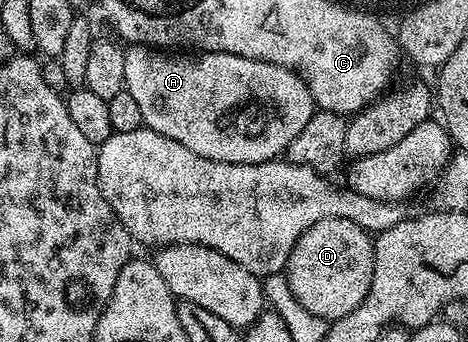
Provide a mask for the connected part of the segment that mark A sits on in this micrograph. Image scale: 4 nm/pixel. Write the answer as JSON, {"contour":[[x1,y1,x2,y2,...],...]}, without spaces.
{"contour":[[130,45,123,50,124,55,124,81,128,93,132,93,136,105,140,108,140,117,143,124,150,130,168,137,172,141,180,141,184,149,192,149,192,153,200,153,200,157,208,157,212,161,224,161,225,163,263,163,269,159,277,159,289,147,291,141,312,121,315,113,314,98,307,89,305,81,294,71,284,69,275,63,265,63,259,59,249,59,233,55,227,51,204,51,201,53,163,53,161,50,145,45]]}

